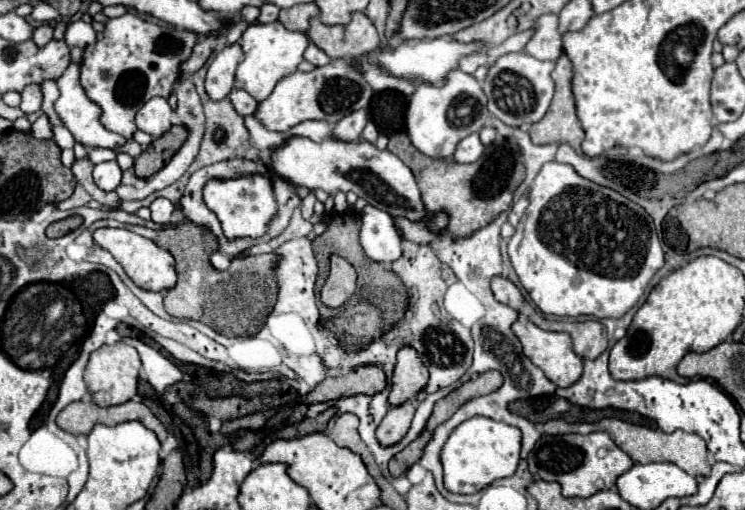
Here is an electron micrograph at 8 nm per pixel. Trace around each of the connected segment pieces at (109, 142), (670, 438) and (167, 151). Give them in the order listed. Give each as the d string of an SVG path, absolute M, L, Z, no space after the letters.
M71 63L71 65L65 69L65 73L57 79L57 85L59 85L61 95L59 95L59 99L55 101L55 111L57 111L59 119L61 119L61 123L73 133L73 137L75 137L77 143L81 143L81 145L85 145L85 147L89 147L89 149L93 149L93 147L107 147L107 149L115 149L115 151L125 145L125 141L127 141L125 137L107 131L107 129L99 123L99 113L101 113L101 109L87 99L83 87L81 87L81 83L79 83L79 65L77 65L77 63Z
M615 417L609 419L601 419L595 423L574 423L567 429L568 432L578 433L582 435L589 434L594 431L605 431L611 435L611 439L637 463L657 463L657 461L669 461L675 463L677 467L681 467L685 473L693 475L693 477L705 477L711 473L711 463L707 459L707 447L705 441L695 435L695 433L687 433L687 431L675 431L671 435L663 433L661 429L649 429L649 427L639 427Z
M173 125L165 135L157 137L149 149L145 149L135 159L135 175L137 177L151 177L159 169L163 169L171 157L181 149L181 145L187 139L187 129L183 125Z

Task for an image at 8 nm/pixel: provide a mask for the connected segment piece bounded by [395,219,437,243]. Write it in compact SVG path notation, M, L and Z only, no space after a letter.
M395 219L395 225L403 231L403 237L415 243L431 243L437 239L437 235L433 235L431 231L425 231L423 223L411 223L407 219Z

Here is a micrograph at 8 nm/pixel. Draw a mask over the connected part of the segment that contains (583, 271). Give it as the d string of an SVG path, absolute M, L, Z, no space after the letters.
M549 161L541 167L539 175L535 177L533 185L531 185L531 193L529 193L529 207L525 209L525 215L523 215L523 235L517 237L517 241L513 243L513 237L507 241L507 253L509 253L509 261L521 281L521 285L525 287L527 295L531 297L531 301L547 315L557 315L557 317L579 317L579 315L591 315L591 317L597 317L597 319L605 319L605 317L623 317L643 295L645 287L649 285L651 277L663 267L665 263L665 255L663 255L663 249L659 245L659 239L657 239L657 233L655 233L655 227L653 227L653 221L651 217L635 203L627 201L621 193L609 189L609 187L603 187L603 185L597 185L585 177L581 177L571 165L565 165L565 163L559 163L559 161Z

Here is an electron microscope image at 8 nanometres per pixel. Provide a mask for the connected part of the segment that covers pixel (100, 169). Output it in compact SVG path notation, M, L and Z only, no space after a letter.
M107 161L107 163L95 165L93 179L95 179L99 189L115 191L119 187L119 183L121 183L121 169L119 169L117 161Z

